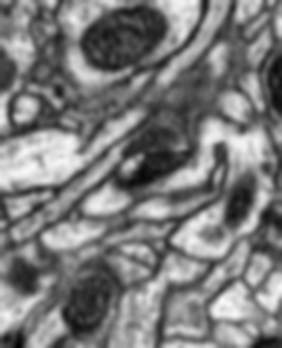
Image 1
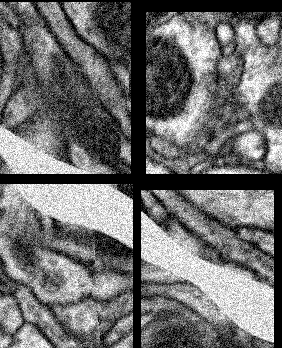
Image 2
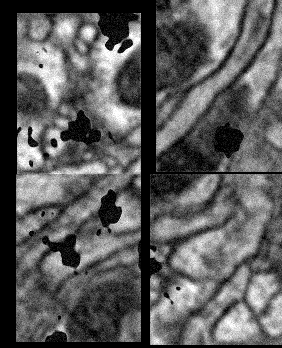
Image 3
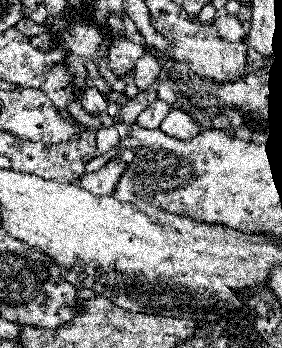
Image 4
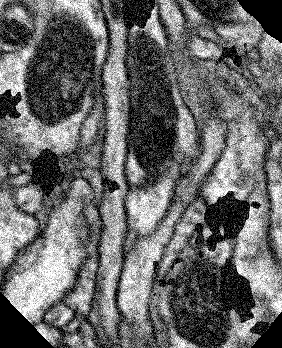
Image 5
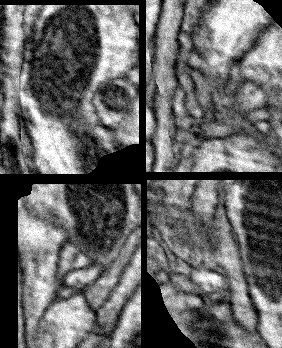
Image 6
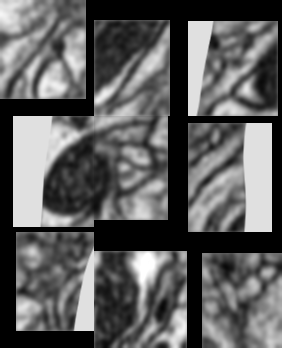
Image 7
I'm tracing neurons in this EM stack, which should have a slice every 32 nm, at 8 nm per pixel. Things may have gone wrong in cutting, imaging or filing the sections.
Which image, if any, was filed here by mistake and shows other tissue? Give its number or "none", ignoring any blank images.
4

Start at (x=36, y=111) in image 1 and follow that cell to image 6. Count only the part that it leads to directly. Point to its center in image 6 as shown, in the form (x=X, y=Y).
(x=251, y=96)

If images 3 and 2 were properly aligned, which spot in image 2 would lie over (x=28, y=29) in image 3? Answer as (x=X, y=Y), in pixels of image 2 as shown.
(x=280, y=33)

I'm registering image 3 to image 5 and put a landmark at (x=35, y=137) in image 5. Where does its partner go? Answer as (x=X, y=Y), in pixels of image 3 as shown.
(x=100, y=101)

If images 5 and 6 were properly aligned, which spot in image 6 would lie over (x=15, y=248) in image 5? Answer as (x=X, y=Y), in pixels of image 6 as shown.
(x=262, y=48)

